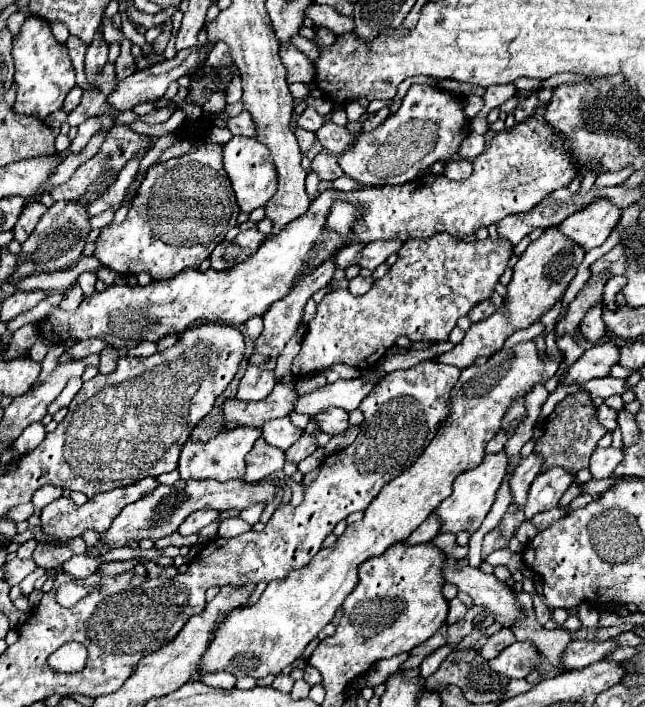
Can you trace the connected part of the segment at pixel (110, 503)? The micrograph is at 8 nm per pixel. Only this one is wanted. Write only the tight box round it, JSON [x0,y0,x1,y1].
[40,477,158,539]

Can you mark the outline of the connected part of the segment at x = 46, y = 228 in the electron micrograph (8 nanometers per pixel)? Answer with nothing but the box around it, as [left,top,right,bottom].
[6,201,90,283]

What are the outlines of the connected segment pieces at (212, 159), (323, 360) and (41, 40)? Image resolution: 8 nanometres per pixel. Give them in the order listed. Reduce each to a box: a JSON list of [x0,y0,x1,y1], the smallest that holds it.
[[92,143,240,281],[292,233,512,377],[12,15,76,119]]

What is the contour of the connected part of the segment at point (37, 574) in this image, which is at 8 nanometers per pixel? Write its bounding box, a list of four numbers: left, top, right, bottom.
[20,567,46,595]

